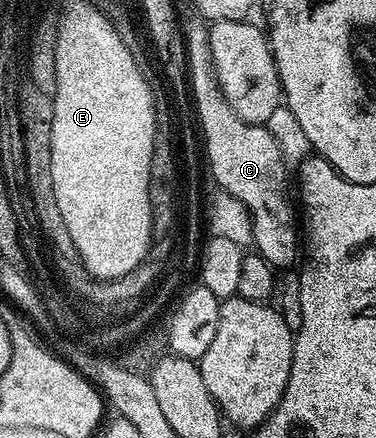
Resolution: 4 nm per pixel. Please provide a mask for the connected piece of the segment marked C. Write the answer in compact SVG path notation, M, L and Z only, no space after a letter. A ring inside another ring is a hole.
M200 24L186 28L186 80L188 84L192 83L192 100L196 103L196 116L204 131L208 168L216 179L216 188L221 193L232 195L249 212L255 251L273 269L288 268L295 260L297 263L302 248L298 212L293 197L292 200L288 197L289 165L271 130L263 124L251 124L238 118L238 114L228 104L212 65L208 28Z

